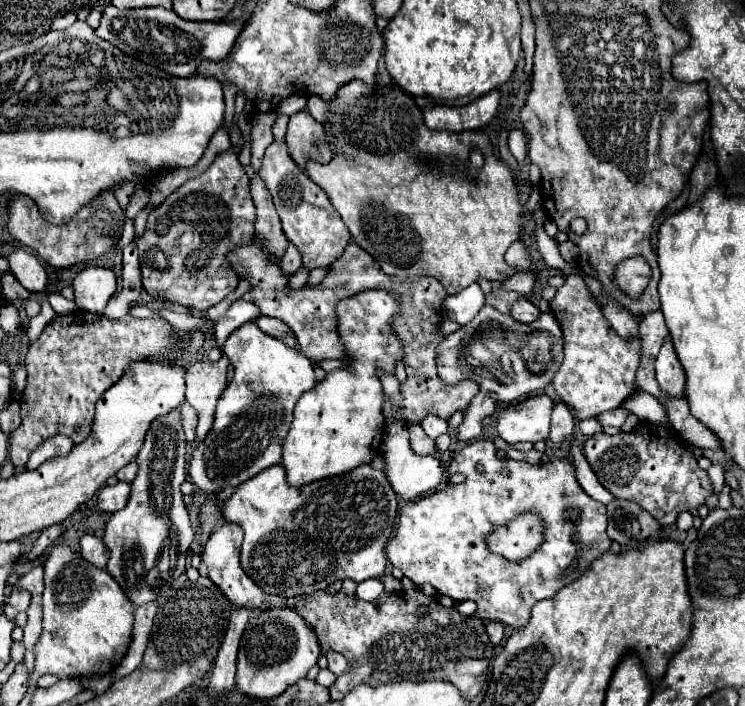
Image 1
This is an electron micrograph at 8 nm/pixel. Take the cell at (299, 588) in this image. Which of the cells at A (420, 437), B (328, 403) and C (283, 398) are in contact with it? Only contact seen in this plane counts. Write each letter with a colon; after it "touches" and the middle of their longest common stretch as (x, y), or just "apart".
A: apart
B: touches (317, 479)
C: touches (252, 476)

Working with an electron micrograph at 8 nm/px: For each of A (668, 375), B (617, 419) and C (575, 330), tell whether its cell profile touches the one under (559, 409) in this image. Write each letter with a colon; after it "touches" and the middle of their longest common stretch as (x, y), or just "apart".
A: apart
B: apart
C: touches (568, 406)

